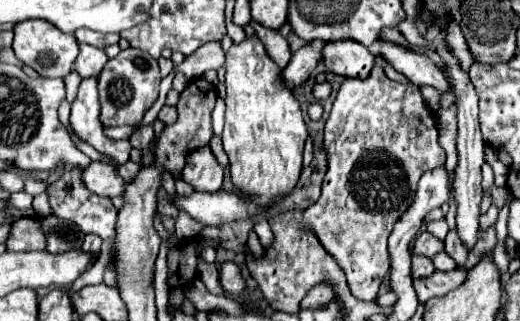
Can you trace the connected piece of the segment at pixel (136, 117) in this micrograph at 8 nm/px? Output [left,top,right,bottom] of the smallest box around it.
[98,49,160,127]

